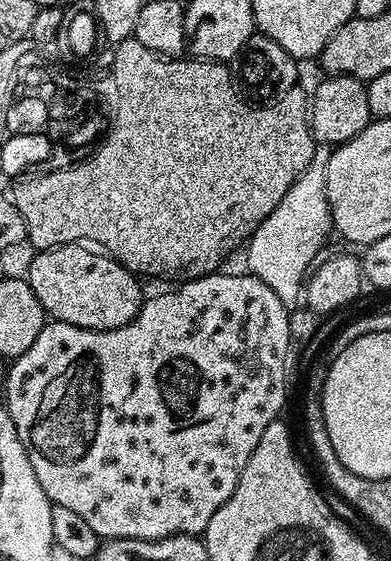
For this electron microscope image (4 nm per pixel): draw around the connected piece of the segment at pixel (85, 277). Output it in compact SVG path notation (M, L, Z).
M66 245L48 247L34 256L27 278L50 320L92 331L110 331L127 325L139 313L143 294L138 276L108 254L89 245Z

